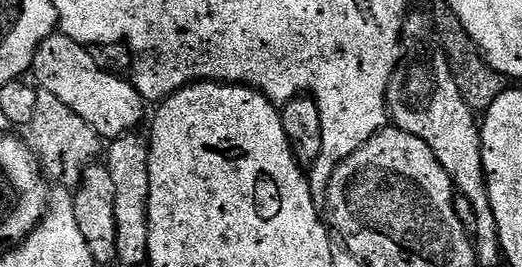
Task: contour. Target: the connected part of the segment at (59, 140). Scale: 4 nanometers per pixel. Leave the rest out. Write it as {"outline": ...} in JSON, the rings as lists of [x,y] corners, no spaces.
{"outline":[[[39,91],[32,122],[25,124],[24,132],[26,143],[43,161],[55,160],[62,164],[62,180],[70,184],[69,186],[77,185],[82,178],[82,171],[95,163],[97,156],[94,155],[97,152],[99,155],[104,148],[103,137],[96,130],[92,130],[92,126],[88,126],[84,118],[68,110],[68,106],[64,106],[64,102],[60,102],[60,98],[56,98],[56,94],[51,92]]]}

